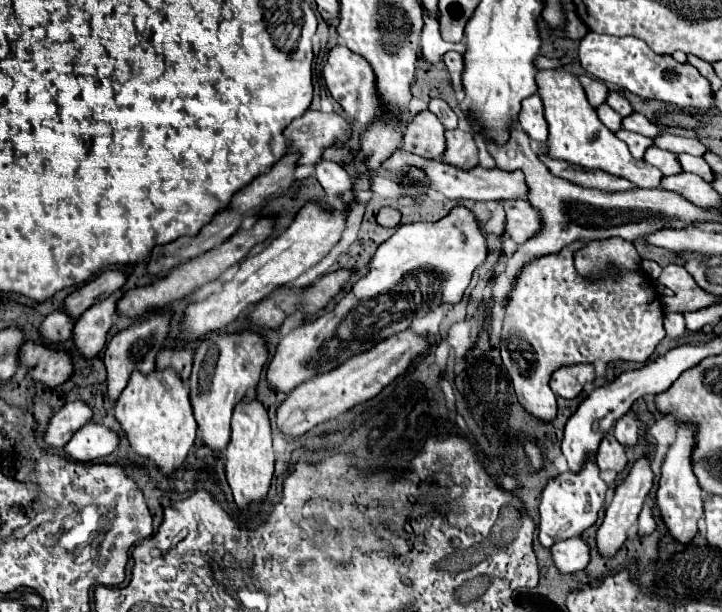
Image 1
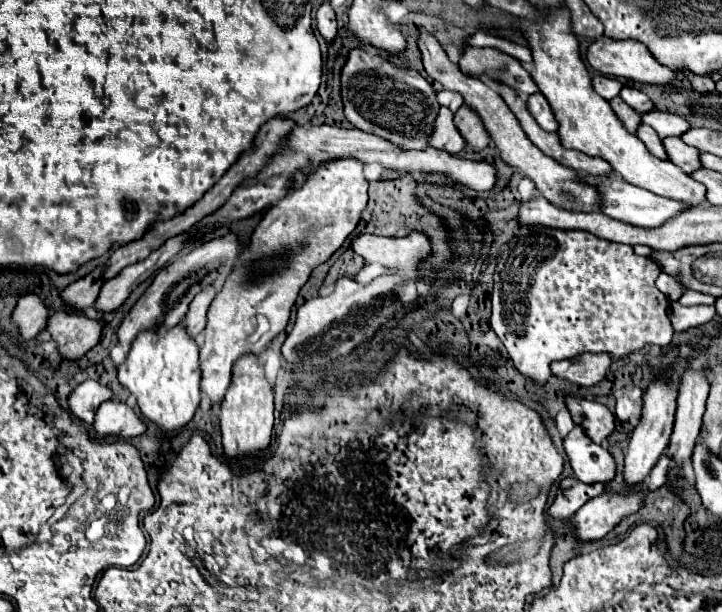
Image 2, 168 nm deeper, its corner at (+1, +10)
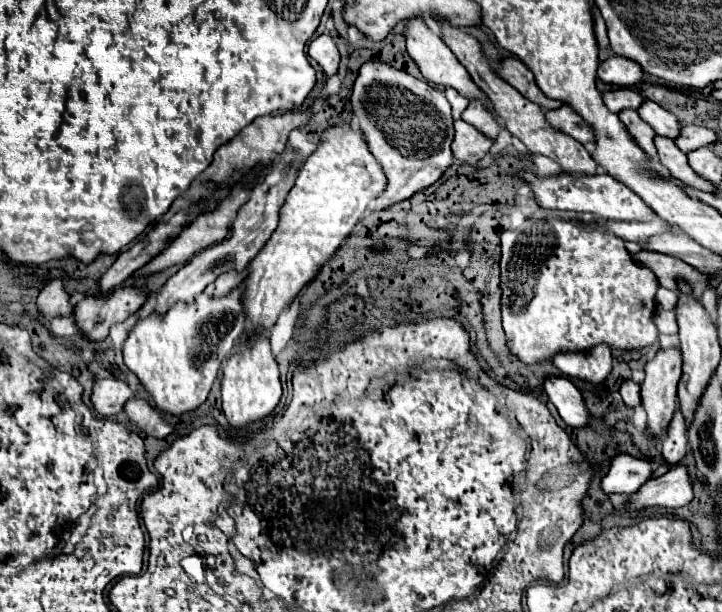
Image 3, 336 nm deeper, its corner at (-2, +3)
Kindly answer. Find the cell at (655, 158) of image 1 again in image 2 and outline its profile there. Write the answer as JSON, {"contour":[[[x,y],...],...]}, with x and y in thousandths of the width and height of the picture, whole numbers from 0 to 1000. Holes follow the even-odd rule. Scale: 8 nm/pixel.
{"contour":[[[925,224],[920,227],[920,240],[922,240],[922,250],[928,257],[928,263],[934,270],[939,270],[947,283],[961,283],[964,276],[972,273],[970,266],[970,247],[964,240],[956,240],[950,237],[942,224]]]}

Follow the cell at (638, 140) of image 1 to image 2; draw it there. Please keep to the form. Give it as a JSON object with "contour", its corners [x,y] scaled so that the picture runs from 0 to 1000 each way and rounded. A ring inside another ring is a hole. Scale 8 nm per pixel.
{"contour":[[[886,204],[881,224],[886,224],[886,230],[892,230],[892,237],[898,237],[898,243],[911,257],[911,260],[925,260],[922,247],[920,247],[920,237],[911,224],[911,217],[900,208],[900,204]]]}

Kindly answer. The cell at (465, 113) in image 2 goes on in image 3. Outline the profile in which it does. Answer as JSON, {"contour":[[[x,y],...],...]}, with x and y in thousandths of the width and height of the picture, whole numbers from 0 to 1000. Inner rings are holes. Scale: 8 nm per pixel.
{"contour":[[[652,163],[650,173],[644,176],[641,190],[639,190],[644,199],[650,199],[652,206],[663,209],[663,216],[669,216],[675,225],[686,229],[688,219],[694,216],[694,203],[683,193],[683,186],[675,183],[675,176],[663,167],[663,163]]]}

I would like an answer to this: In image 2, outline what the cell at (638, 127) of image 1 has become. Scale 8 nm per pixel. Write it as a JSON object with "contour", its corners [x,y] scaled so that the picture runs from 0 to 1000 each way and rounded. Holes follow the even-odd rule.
{"contour":[[[917,181],[892,185],[889,201],[898,201],[900,208],[906,208],[909,217],[914,221],[914,227],[945,224],[956,211],[956,201],[947,191],[934,188],[934,185],[917,185]]]}

